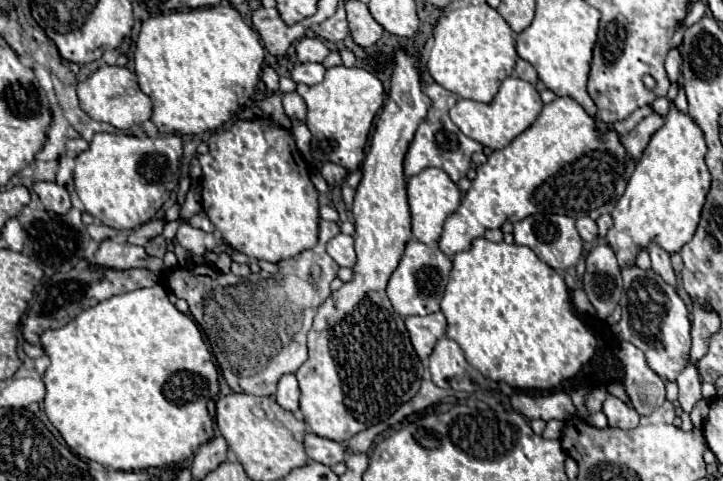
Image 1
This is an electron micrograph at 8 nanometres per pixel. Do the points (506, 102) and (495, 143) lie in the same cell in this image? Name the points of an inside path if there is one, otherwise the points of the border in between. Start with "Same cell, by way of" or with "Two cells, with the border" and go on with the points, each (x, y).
Same cell, by way of (509, 108), (496, 130)

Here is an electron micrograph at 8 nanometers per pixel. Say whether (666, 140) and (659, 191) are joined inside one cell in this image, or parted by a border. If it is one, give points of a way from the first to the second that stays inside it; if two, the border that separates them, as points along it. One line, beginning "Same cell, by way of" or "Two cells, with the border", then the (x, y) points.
Same cell, by way of (651, 148), (667, 181)

